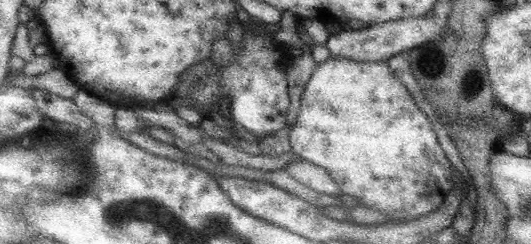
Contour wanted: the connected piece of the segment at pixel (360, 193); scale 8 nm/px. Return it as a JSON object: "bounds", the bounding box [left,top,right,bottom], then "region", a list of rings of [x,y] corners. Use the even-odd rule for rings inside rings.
{"bounds":[290,56,455,221],"region":[[[336,56],[319,63],[307,83],[305,92],[303,92],[301,108],[296,123],[290,130],[290,142],[292,149],[297,152],[301,159],[312,162],[314,165],[320,166],[319,168],[329,171],[330,176],[337,182],[338,188],[342,190],[342,194],[349,194],[349,196],[361,200],[361,206],[369,210],[373,208],[385,212],[385,214],[391,214],[393,221],[408,221],[433,212],[443,203],[445,195],[452,189],[452,180],[450,178],[455,170],[447,157],[445,157],[445,153],[437,141],[433,125],[427,120],[425,113],[417,107],[412,94],[393,74],[394,72],[391,71],[386,61],[351,61]]]}

